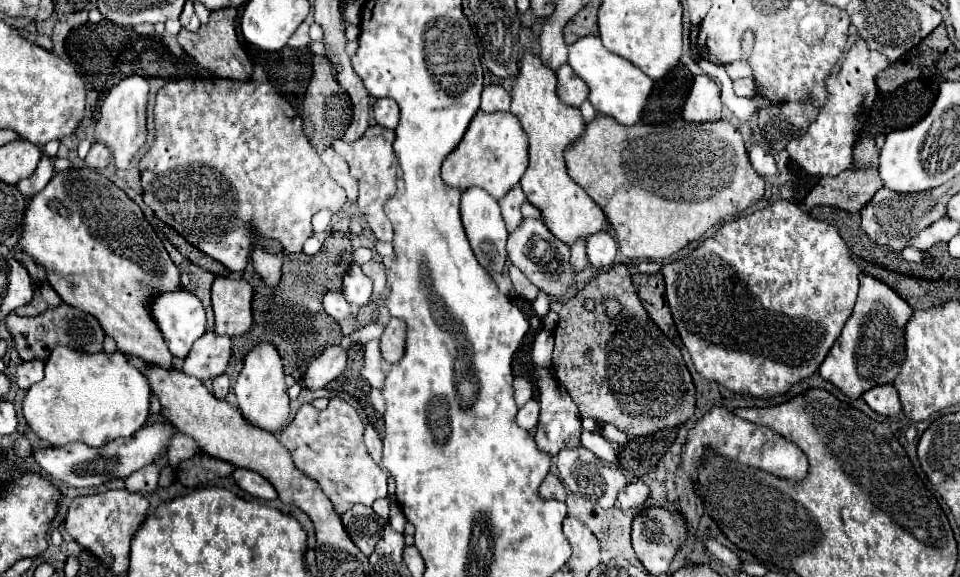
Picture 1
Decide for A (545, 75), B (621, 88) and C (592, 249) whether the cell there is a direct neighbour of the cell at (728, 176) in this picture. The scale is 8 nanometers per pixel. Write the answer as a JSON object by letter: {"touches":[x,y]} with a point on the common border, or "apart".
{"A":{"touches":[581,185]},"B":{"touches":[618,121]},"C":{"touches":[616,241]}}

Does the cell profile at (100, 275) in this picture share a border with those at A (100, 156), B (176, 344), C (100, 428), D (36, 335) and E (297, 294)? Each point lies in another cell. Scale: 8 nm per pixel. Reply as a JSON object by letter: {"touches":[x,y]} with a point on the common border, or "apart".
{"A":{"touches":[91,167]},"B":{"touches":[157,322]},"C":{"touches":[124,354]},"D":{"touches":[87,313]},"E":"apart"}

